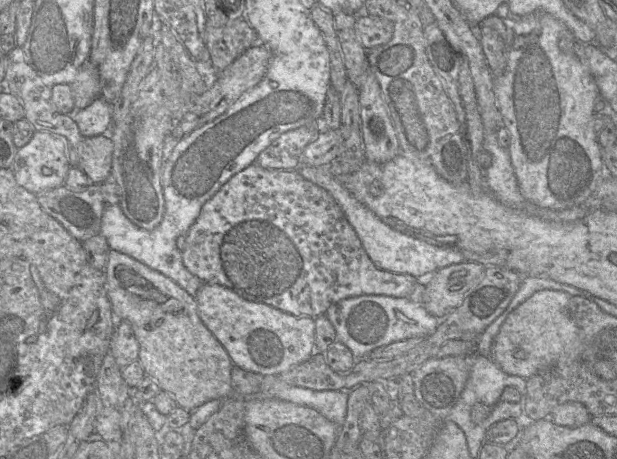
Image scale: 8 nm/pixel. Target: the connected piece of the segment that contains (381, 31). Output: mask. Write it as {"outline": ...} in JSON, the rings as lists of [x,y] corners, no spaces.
{"outline":[[[358,17],[355,22],[355,32],[366,50],[387,44],[393,36],[393,23],[382,17]]]}

